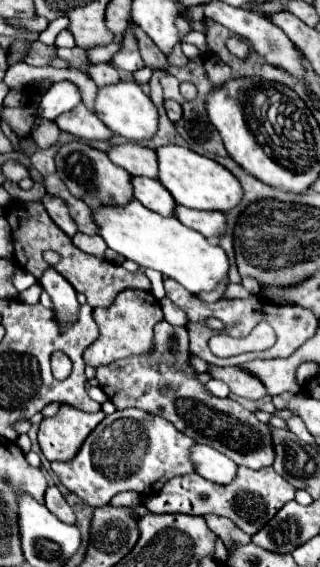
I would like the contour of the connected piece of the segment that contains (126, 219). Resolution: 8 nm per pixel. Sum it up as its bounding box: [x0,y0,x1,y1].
[92,200,230,292]

